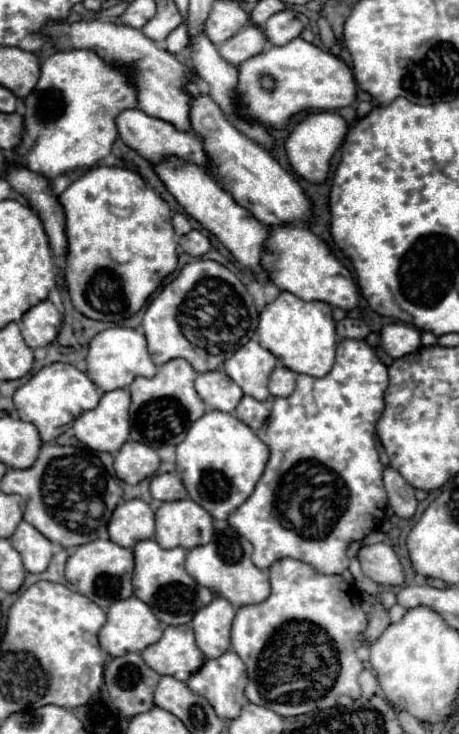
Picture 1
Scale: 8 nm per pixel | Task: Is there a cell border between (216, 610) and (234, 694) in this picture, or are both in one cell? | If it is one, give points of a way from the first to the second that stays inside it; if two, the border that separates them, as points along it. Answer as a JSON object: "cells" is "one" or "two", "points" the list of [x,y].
{"cells":"two","points":[[206,659],[212,657],[219,657],[221,656],[221,654],[224,654],[225,652],[228,652],[231,649]]}

